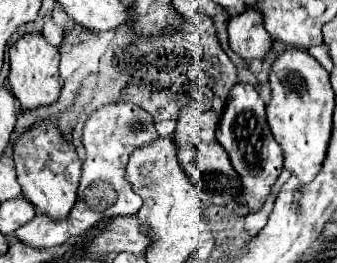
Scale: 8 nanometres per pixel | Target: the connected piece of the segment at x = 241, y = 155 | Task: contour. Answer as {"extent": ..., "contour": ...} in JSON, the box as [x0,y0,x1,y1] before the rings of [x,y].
{"extent":[217,84,283,214],"contour":[[[235,84],[231,88],[217,128],[217,140],[231,156],[231,164],[243,180],[243,192],[247,192],[247,204],[239,204],[241,208],[237,208],[237,212],[249,214],[261,208],[265,198],[271,194],[271,186],[275,184],[279,172],[283,170],[283,152],[269,132],[265,120],[265,102],[255,90],[255,86]]]}

